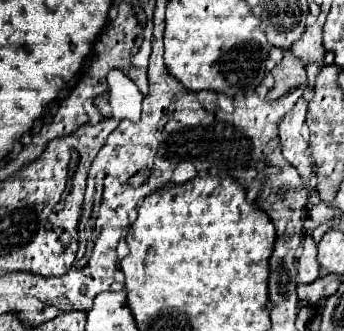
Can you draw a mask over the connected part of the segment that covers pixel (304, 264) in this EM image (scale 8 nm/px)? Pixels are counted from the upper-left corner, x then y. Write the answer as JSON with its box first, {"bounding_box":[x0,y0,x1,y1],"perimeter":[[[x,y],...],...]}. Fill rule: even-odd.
{"bounding_box":[299,235,319,283],"perimeter":[[[307,235],[303,241],[303,253],[299,257],[299,283],[313,283],[319,277],[319,265],[317,265],[317,247],[313,243],[313,237]]]}

